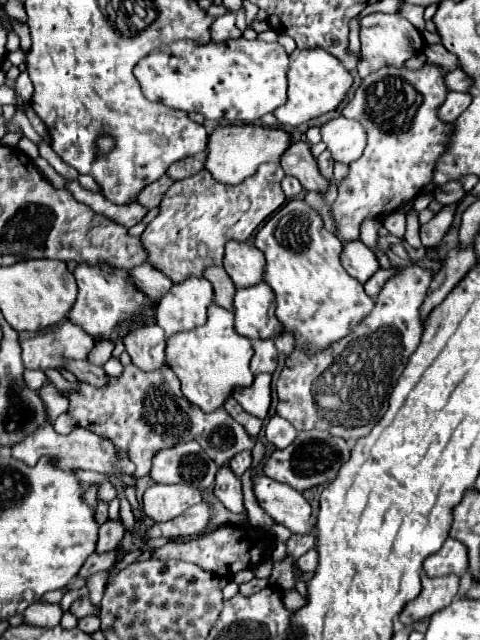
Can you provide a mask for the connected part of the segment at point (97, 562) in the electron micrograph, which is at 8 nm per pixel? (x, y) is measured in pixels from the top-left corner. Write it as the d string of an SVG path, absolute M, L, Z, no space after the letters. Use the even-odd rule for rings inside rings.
M109 551L109 553L103 553L103 555L93 553L93 555L89 555L89 557L87 557L85 565L81 567L79 577L87 579L87 577L91 577L93 573L107 571L107 569L109 569L109 567L111 567L115 561L117 561L117 553L115 553L115 551Z

